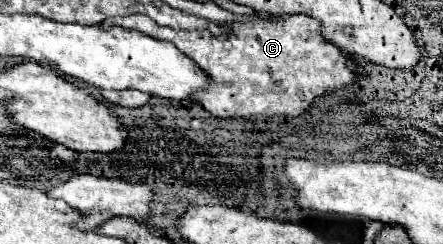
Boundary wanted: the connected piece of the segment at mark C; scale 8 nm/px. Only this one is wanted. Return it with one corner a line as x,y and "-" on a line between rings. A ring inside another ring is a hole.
268,16
246,22
232,22
226,28
230,34
212,36
210,30
170,30
160,28
150,18
116,18
104,20
98,28
120,26
126,30
144,32
156,40
172,42
188,54
208,76
208,86
194,92
190,100
198,102
206,112
220,118
250,118
290,114
298,116
316,96
334,92
354,80
354,68
348,54
326,42
320,34
320,24
310,16

